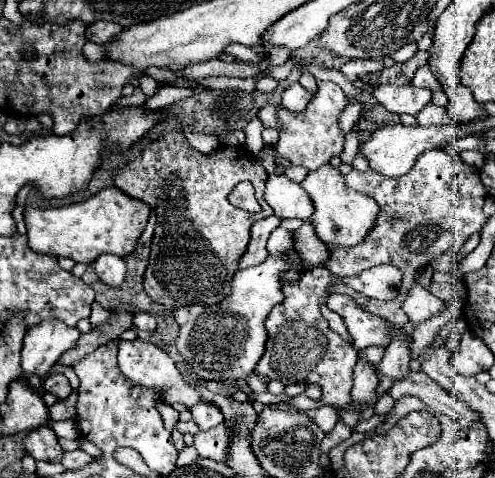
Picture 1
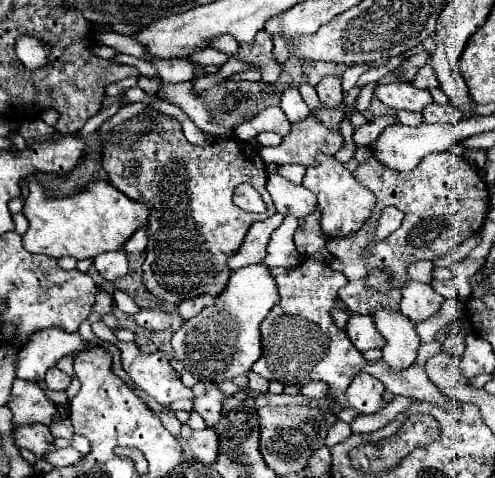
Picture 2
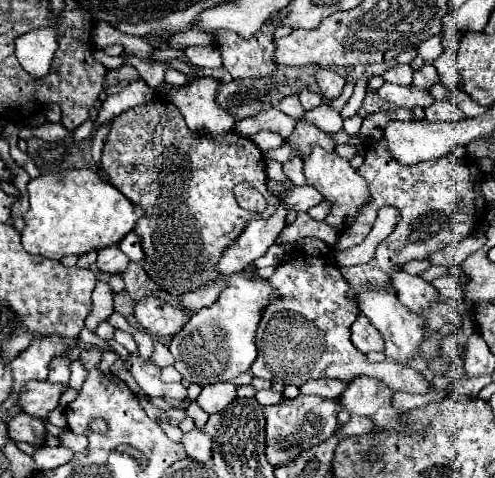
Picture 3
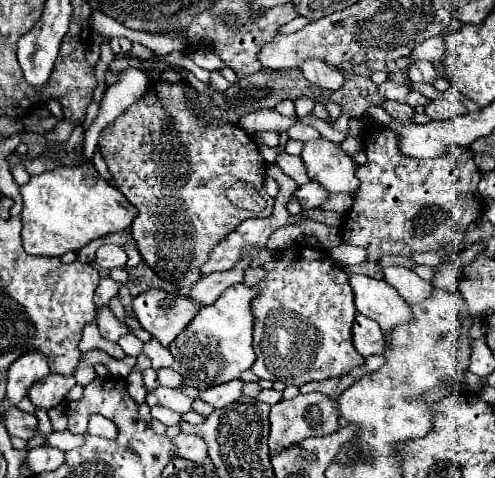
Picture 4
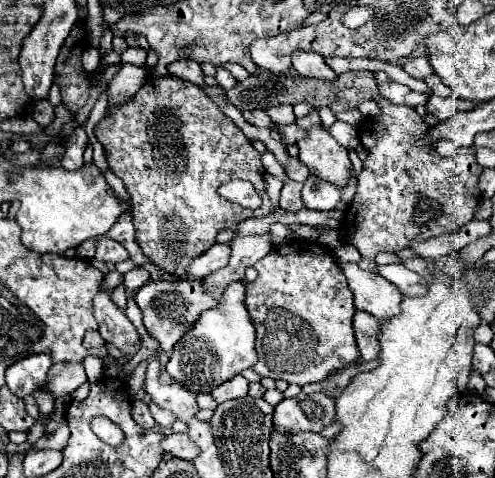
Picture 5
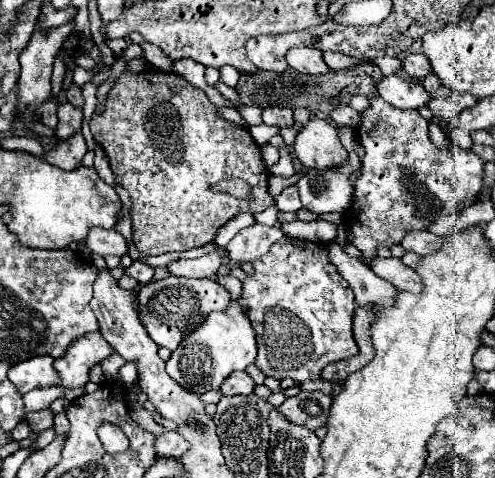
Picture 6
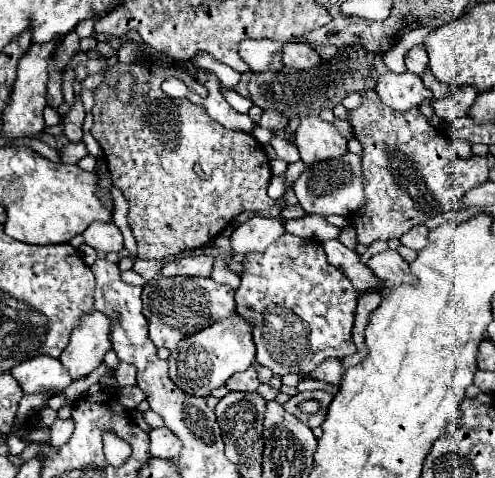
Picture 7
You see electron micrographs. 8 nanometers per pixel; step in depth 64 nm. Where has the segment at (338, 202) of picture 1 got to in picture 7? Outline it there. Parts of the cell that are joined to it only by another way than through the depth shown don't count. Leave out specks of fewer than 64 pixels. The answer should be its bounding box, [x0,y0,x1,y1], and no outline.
[296,116,346,164]

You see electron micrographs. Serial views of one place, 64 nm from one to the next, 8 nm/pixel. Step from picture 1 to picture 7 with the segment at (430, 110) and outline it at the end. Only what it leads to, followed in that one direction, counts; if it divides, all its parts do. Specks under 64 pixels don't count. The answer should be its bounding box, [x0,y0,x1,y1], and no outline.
[432,86,478,122]

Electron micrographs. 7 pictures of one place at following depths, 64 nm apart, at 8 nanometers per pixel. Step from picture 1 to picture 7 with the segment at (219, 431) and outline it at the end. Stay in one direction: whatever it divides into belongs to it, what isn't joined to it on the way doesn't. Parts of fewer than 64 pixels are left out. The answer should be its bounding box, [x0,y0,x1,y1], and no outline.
[148,428,180,460]

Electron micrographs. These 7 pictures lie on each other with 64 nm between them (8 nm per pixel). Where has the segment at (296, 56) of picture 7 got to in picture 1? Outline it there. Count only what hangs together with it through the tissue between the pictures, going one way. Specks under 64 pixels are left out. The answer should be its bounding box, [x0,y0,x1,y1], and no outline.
[274,82,346,170]

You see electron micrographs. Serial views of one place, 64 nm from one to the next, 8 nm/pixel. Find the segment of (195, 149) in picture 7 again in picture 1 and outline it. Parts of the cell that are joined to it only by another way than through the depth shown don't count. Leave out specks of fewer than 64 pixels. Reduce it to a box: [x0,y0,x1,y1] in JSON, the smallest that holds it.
[114,130,274,310]

